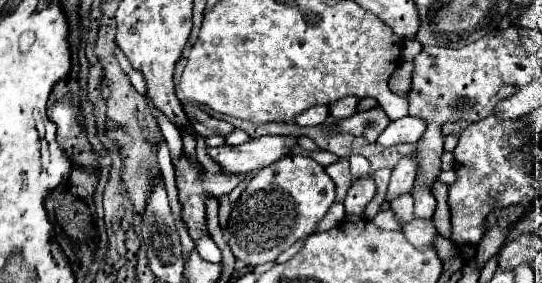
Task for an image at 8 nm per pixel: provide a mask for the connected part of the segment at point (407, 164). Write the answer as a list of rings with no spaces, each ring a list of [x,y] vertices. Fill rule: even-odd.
[[[411,154],[405,156],[403,160],[399,160],[399,164],[391,172],[391,182],[389,182],[389,190],[387,190],[387,200],[389,202],[395,196],[399,196],[403,192],[409,192],[413,188],[415,168],[417,168],[417,162],[415,162],[415,158]]]

